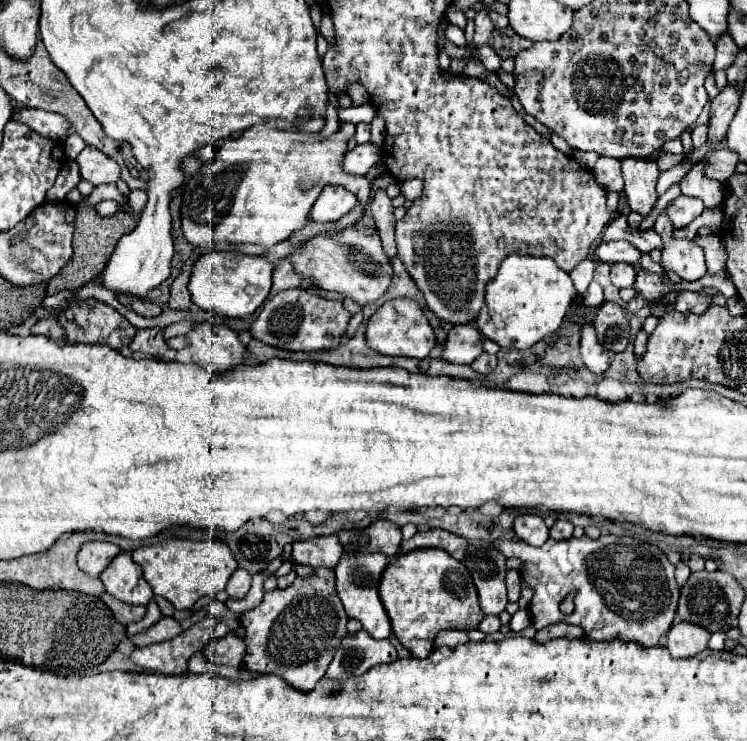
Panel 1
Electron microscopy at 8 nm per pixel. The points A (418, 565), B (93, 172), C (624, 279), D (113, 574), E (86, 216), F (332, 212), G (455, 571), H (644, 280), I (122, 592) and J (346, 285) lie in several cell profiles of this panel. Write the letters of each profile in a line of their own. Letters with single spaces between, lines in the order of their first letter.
A G
B
C
D I
E
F
H
J

